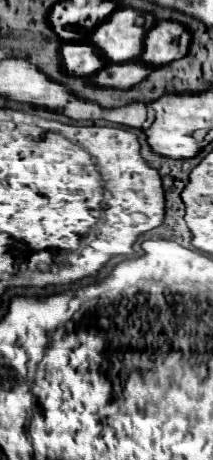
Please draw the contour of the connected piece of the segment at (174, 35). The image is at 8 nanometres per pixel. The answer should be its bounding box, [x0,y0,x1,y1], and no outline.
[137,22,191,68]

